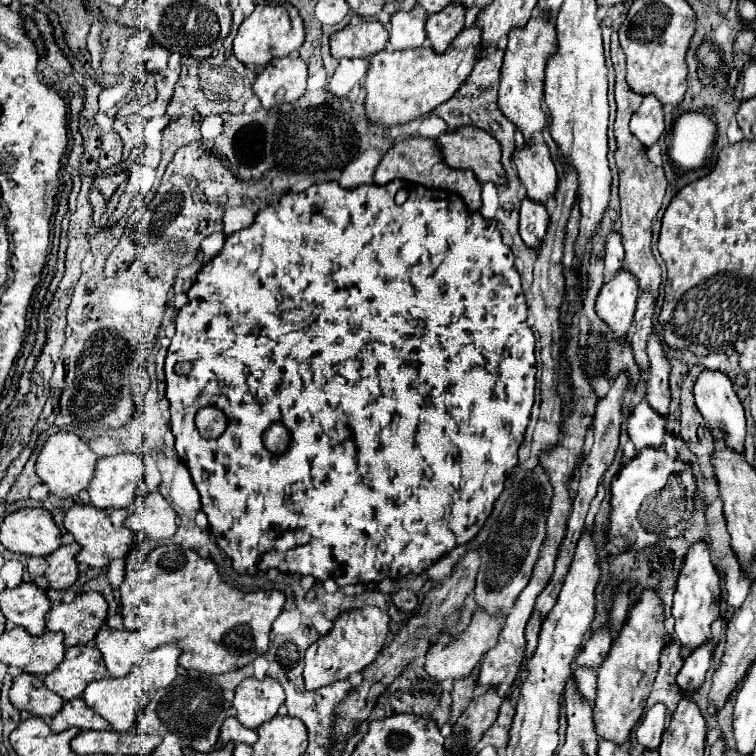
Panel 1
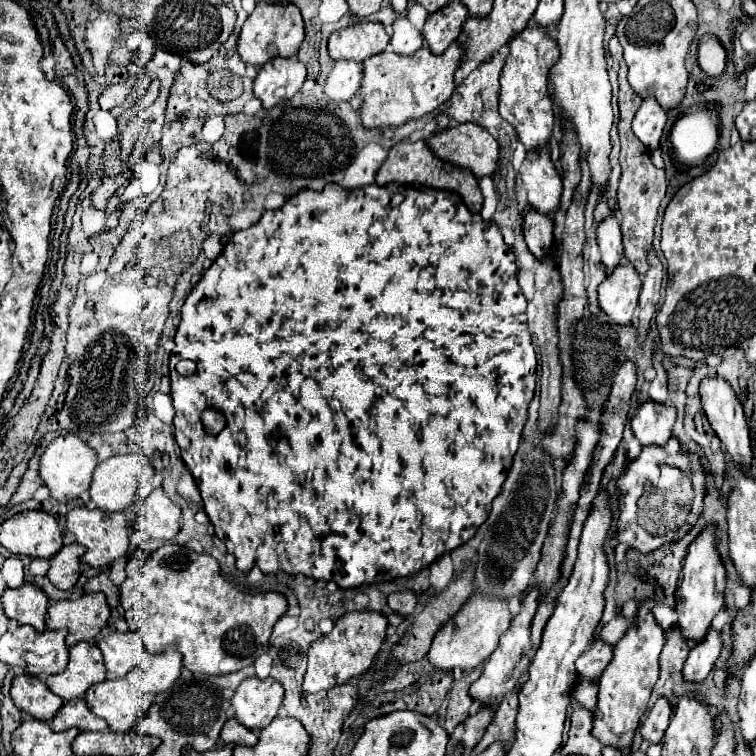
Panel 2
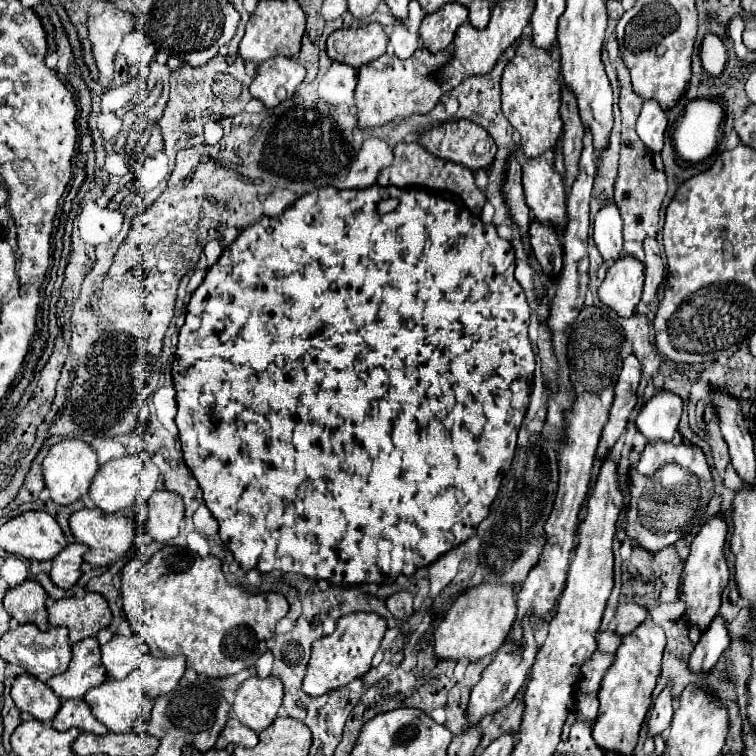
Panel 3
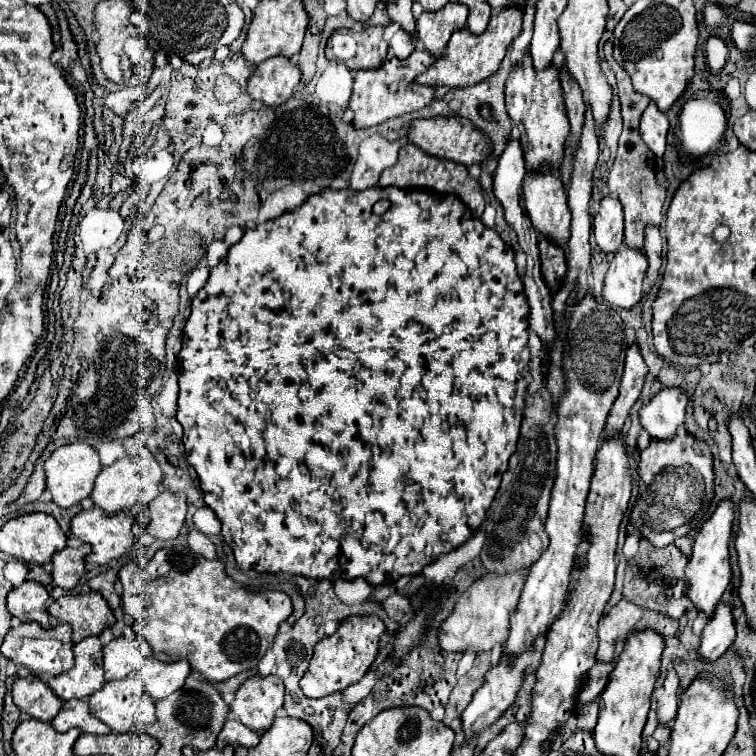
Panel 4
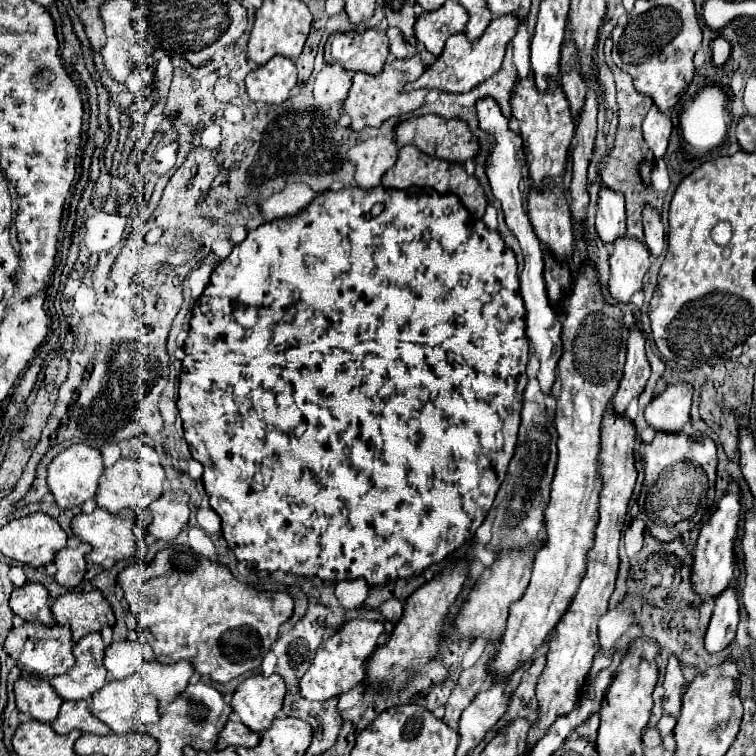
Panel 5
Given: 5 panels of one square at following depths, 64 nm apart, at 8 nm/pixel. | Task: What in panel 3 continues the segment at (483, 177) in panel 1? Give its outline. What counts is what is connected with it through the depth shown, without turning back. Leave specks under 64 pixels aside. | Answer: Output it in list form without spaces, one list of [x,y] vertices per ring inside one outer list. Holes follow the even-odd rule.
[[[456,120],[456,122],[444,122],[438,128],[432,128],[430,132],[420,134],[418,140],[430,154],[450,160],[456,164],[462,164],[470,168],[472,172],[480,168],[488,168],[496,156],[496,144],[484,132],[484,128],[472,124],[470,120]],[[478,140],[488,140],[490,150],[486,154],[476,154],[474,144]]]

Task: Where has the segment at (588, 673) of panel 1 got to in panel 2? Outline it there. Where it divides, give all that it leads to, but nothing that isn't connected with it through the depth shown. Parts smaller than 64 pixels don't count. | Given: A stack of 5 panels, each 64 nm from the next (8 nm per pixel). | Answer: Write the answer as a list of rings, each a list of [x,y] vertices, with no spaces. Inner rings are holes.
[[[580,680],[572,692],[572,696],[590,712],[596,708],[596,694],[598,694],[598,684],[588,680]]]

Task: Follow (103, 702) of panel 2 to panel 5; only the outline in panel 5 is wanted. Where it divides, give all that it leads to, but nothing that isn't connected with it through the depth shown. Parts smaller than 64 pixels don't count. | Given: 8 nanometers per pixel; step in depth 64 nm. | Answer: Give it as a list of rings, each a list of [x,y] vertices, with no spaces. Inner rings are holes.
[[[132,678],[126,680],[114,680],[114,682],[106,682],[104,688],[100,688],[98,692],[94,692],[94,696],[90,698],[90,710],[92,714],[102,720],[114,734],[128,734],[128,732],[146,732],[144,729],[138,731],[138,724],[150,724],[160,720],[158,714],[158,700],[156,696],[152,696],[150,692],[144,692],[140,684],[136,684]],[[92,702],[94,702],[94,710],[92,710]]]

